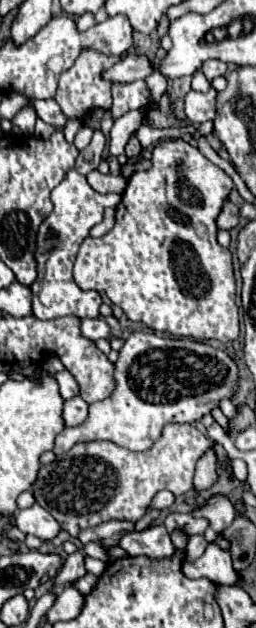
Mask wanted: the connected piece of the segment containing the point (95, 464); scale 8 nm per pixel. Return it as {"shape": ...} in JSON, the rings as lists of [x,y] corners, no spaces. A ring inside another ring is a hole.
{"shape":[[[168,424],[158,438],[158,442],[146,450],[146,452],[132,452],[126,448],[118,448],[114,442],[86,442],[76,444],[72,450],[56,456],[52,464],[46,464],[40,468],[38,478],[32,486],[36,502],[46,508],[66,530],[70,536],[78,536],[82,530],[98,526],[102,522],[108,522],[112,518],[124,518],[130,522],[136,522],[144,516],[152,496],[158,490],[170,490],[176,496],[186,494],[192,490],[192,476],[196,462],[212,448],[212,442],[196,430],[192,424]]]}

